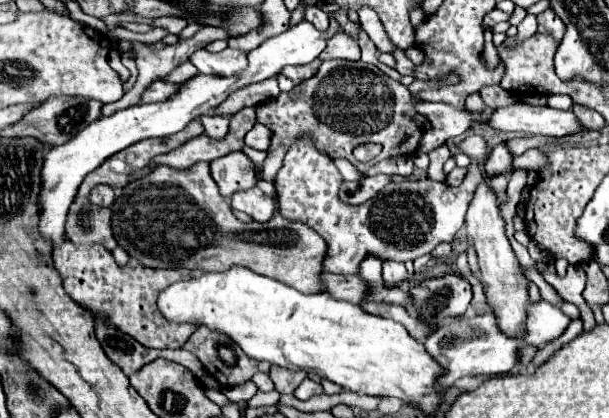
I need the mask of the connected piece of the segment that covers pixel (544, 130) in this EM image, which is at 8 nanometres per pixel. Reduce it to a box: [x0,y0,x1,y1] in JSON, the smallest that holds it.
[491,102,587,136]

